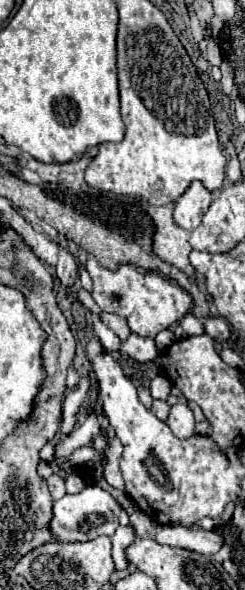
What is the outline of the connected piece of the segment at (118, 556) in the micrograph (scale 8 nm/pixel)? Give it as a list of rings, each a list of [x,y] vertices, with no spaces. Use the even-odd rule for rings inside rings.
[[[119,526],[113,534],[113,562],[117,570],[127,568],[125,560],[125,548],[135,540],[135,530],[131,526]]]

